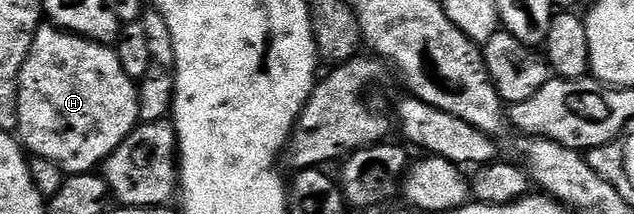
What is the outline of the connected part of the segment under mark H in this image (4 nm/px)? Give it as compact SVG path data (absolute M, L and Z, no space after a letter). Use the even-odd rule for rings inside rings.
M43 24L39 26L36 36L32 40L32 48L20 68L20 76L18 77L18 128L16 134L20 139L21 145L25 147L33 157L52 160L52 164L60 167L67 176L71 174L88 174L95 168L101 167L106 157L133 132L134 127L139 125L139 122L137 85L130 79L128 72L124 72L124 67L120 65L120 56L116 56L113 48L100 42L93 42L87 38L82 38L78 34L70 34L66 30L58 29L58 27L53 24Z

